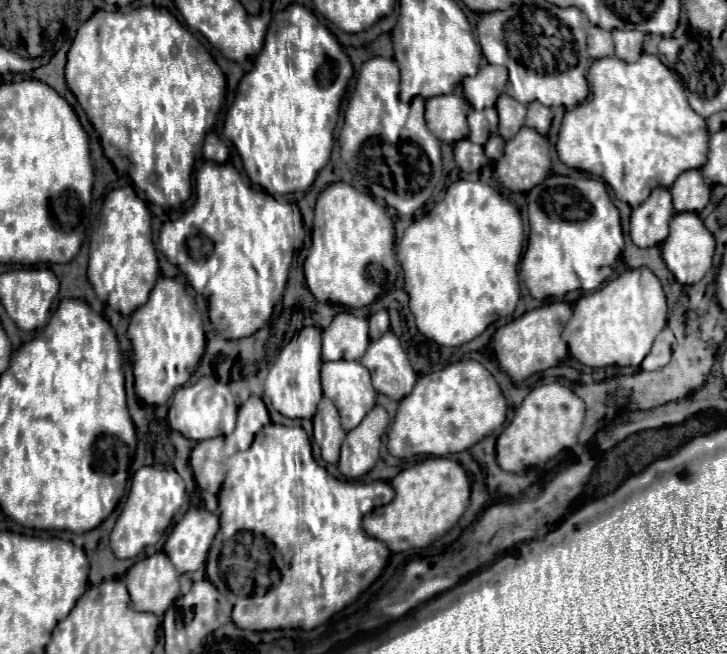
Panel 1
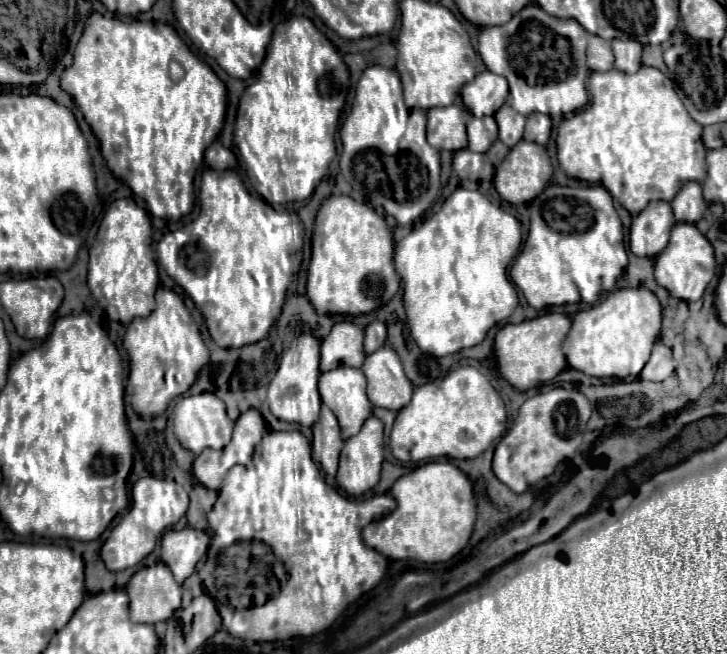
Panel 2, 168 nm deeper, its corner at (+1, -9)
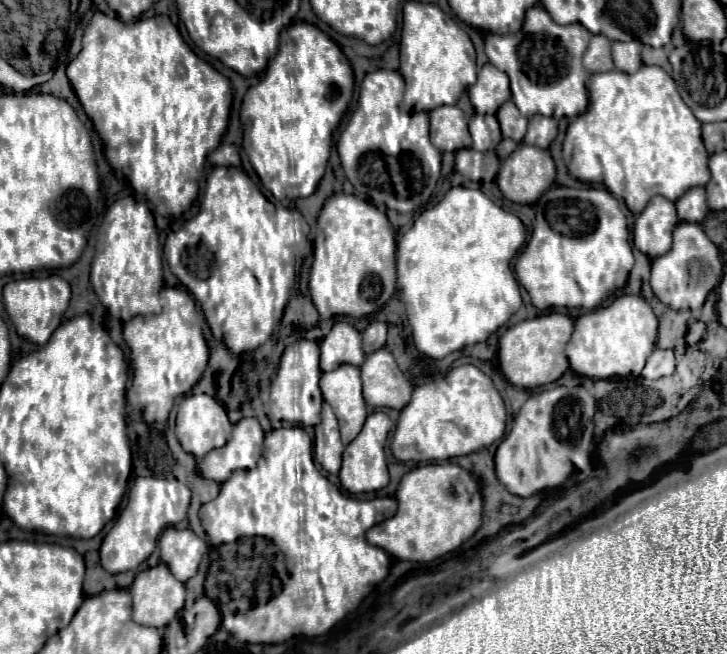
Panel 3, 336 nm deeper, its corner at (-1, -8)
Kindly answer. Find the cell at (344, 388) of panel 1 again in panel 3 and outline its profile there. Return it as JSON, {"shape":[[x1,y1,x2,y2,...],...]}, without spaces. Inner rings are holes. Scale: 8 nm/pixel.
{"shape":[[341,364,333,372,321,375,323,400,333,408,343,444,349,444,363,428,367,418,367,404,361,396,361,372,351,364]]}

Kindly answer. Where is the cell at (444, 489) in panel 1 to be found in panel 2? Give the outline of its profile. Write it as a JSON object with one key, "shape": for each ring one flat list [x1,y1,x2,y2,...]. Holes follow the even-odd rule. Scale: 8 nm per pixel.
{"shape":[[431,461,425,463,421,467,417,467,415,471,399,477,395,481,395,485,391,487,391,495,397,501,397,509,393,513,389,513,387,517,369,523,363,529,363,541,379,551,381,555,389,557,389,559,415,559,415,561,423,561,423,563,437,563,437,561,449,561,453,555,457,555,469,541,471,533,473,533,473,525,477,519,477,503,473,497,473,485,469,481,469,477,455,467,449,461]]}

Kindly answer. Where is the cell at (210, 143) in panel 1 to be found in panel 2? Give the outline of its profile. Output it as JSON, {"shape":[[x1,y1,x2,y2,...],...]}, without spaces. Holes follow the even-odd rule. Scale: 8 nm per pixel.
{"shape":[[213,143,213,145,205,151,204,161,211,169,217,169,217,171,235,169,237,166,236,153,223,147,221,143]]}

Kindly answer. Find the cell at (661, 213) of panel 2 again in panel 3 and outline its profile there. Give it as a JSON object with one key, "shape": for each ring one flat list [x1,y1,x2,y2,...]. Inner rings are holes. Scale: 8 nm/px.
{"shape":[[653,196,647,208,637,216,633,226,633,244,651,260,665,254,671,244,671,232,677,224,673,202,663,196]]}

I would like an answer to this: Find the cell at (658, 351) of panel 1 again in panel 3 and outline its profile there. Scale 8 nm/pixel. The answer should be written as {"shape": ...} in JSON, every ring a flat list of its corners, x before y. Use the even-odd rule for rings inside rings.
{"shape":[[655,348,653,354,647,358,647,364,643,368,643,378,657,380,657,378,663,378,663,376,671,376,673,372,675,372,673,350]]}

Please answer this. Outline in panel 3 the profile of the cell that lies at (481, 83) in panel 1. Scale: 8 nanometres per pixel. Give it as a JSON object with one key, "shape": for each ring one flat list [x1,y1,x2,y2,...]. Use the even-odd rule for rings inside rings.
{"shape":[[485,64,477,76,477,82,469,88,469,100,477,114,495,114,497,108,511,98,509,78,493,64]]}

